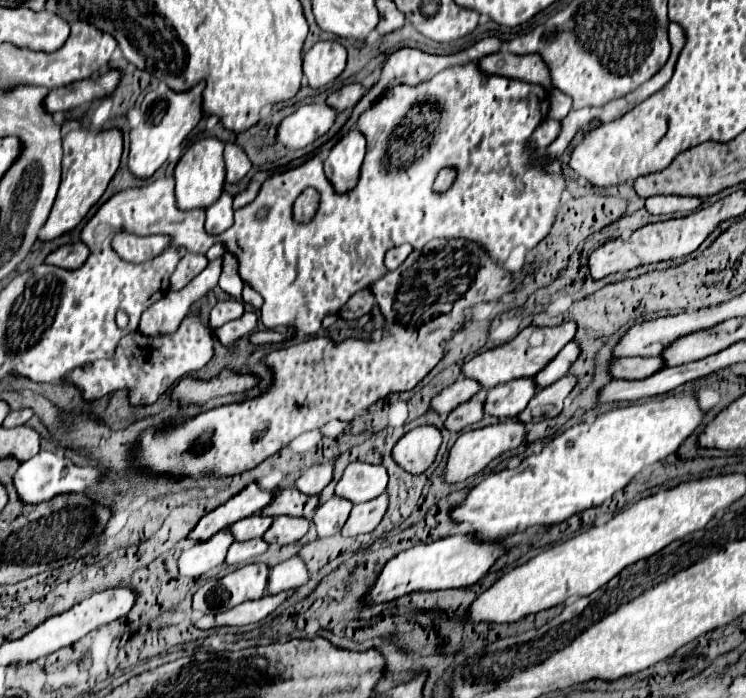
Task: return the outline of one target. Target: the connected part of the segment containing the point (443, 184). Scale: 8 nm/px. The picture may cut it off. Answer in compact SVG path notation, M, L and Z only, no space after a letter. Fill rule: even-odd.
M444 167L444 169L438 173L436 181L434 181L434 191L436 191L436 193L444 193L444 191L448 189L448 185L454 183L454 177L456 177L456 171L454 171L452 167Z

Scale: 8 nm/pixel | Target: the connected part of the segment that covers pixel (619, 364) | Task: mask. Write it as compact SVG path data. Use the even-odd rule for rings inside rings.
M632 357L632 359L610 359L608 375L612 379L646 379L648 375L662 369L660 357Z

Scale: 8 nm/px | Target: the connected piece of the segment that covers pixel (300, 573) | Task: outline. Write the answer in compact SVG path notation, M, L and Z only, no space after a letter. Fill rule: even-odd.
M292 557L292 559L286 559L270 569L268 587L264 593L278 595L280 591L296 589L296 587L304 585L306 581L308 581L308 569L306 569L304 561L298 557Z

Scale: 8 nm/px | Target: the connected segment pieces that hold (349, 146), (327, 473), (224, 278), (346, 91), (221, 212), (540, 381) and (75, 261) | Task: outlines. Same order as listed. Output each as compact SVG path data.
M348 131L330 151L328 159L324 161L324 173L328 175L330 183L336 187L338 193L350 191L360 173L360 165L366 153L366 141L360 131Z
M316 465L304 471L304 475L296 481L296 487L304 495L320 495L320 491L332 481L332 465Z
M224 257L224 267L222 267L222 275L220 275L220 283L222 291L226 291L228 295L240 299L242 293L242 279L238 275L238 263L234 257Z
M352 83L352 85L344 85L342 89L338 89L338 91L334 91L332 95L328 95L326 97L326 103L336 111L336 113L340 113L340 111L344 111L344 109L350 109L350 107L354 107L356 103L358 103L358 99L364 95L364 87L362 85L358 85L358 83Z
M224 189L220 199L206 209L206 231L216 235L232 225L232 195Z
M570 341L570 343L556 355L556 359L554 359L552 363L548 363L548 367L544 367L544 371L538 371L532 379L536 379L536 385L538 385L540 389L548 387L550 383L558 381L560 377L564 377L564 375L568 373L570 365L576 361L578 355L580 355L580 347L578 347L574 341Z
M74 243L74 245L62 245L48 253L46 263L62 267L62 269L78 269L88 257L88 247L84 243Z

